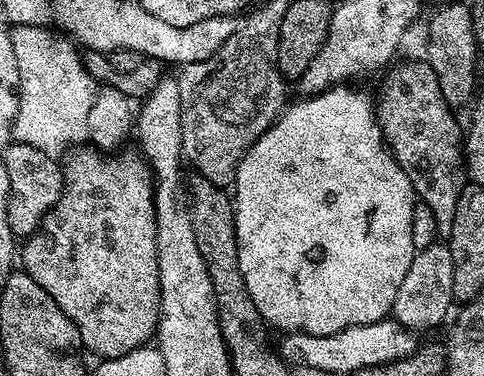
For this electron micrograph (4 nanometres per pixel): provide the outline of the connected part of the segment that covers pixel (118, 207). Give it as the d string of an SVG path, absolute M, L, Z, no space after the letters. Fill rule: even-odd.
M95 147L73 148L67 154L62 165L64 190L58 199L58 203L46 214L40 228L23 242L18 253L19 260L21 262L24 260L23 272L28 273L30 279L34 279L34 283L38 283L38 287L42 287L42 291L46 291L46 295L50 295L50 299L54 299L54 303L58 303L61 311L78 327L81 346L87 352L89 349L90 352L97 353L97 358L100 359L121 357L130 351L147 346L153 340L156 324L160 321L160 284L158 283L158 251L156 250L156 198L152 183L152 170L149 169L143 156L137 155L135 152L133 152L134 154L123 153L116 155L121 155L121 157L105 156L101 150Z

